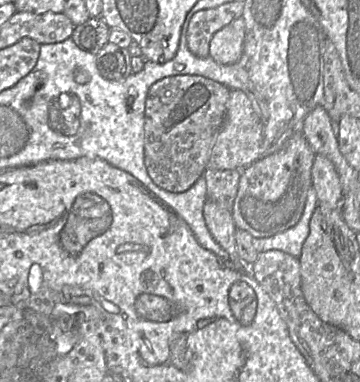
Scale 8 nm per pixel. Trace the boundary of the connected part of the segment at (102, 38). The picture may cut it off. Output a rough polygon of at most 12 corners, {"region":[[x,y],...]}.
{"region":[[101,17],[74,27],[71,39],[96,54],[109,42],[111,28]]}

